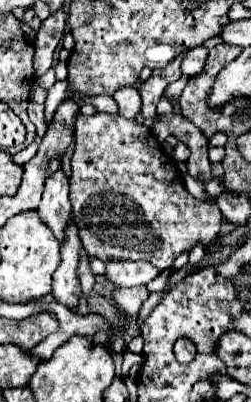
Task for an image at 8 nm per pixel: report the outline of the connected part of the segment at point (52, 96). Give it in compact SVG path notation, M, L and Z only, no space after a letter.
M66 80L57 81L54 86L48 90L46 98L46 124L48 124L48 126L52 124L54 114L56 114L60 103L69 96L70 92Z

